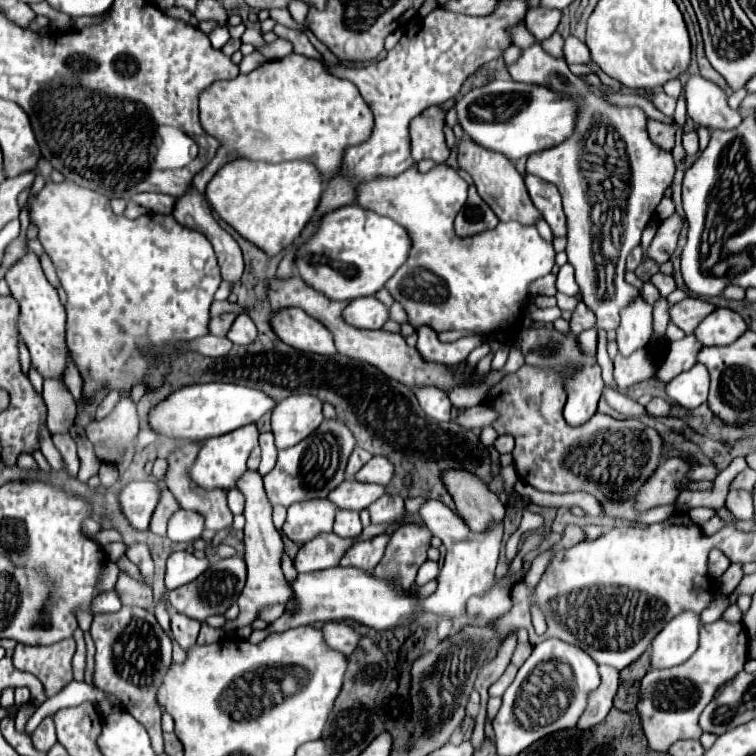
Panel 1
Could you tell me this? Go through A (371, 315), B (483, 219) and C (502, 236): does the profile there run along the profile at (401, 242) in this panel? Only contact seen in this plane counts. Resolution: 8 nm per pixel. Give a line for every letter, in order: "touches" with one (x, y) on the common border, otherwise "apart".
A: touches (361, 296)
B: apart
C: touches (400, 226)

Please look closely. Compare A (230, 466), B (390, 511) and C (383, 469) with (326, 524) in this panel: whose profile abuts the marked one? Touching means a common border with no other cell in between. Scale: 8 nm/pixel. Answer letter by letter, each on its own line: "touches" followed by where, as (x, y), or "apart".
A: apart
B: apart
C: apart

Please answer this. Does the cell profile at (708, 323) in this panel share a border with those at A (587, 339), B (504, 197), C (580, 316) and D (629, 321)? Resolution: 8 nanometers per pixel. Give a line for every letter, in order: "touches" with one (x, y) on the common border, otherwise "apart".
A: apart
B: apart
C: apart
D: apart

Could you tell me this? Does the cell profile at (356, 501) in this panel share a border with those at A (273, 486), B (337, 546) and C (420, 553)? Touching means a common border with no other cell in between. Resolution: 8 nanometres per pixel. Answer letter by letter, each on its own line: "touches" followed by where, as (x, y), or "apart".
A: touches (334, 487)
B: apart
C: apart

